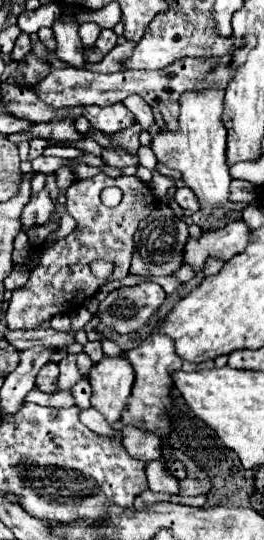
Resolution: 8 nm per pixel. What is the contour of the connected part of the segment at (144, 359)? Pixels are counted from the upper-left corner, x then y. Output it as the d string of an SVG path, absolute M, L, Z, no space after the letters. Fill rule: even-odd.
M157 328L135 350L122 351L115 342L106 339L104 335L102 335L101 344L105 355L110 357L123 356L131 362L131 366L135 370L135 384L133 384L133 392L129 396L129 406L123 412L123 424L133 424L133 426L139 426L143 430L155 432L165 442L165 436L169 432L167 408L171 404L171 400L169 400L169 388L173 384L171 374L177 368L181 368L181 364L183 364L183 360L175 352L175 342L167 334L161 334Z

